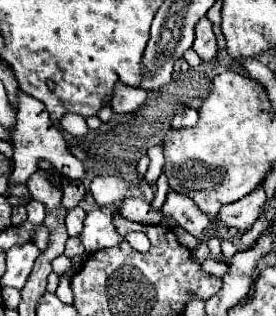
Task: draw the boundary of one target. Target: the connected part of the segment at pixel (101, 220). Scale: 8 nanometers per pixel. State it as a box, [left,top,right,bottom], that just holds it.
[80,210,124,252]

